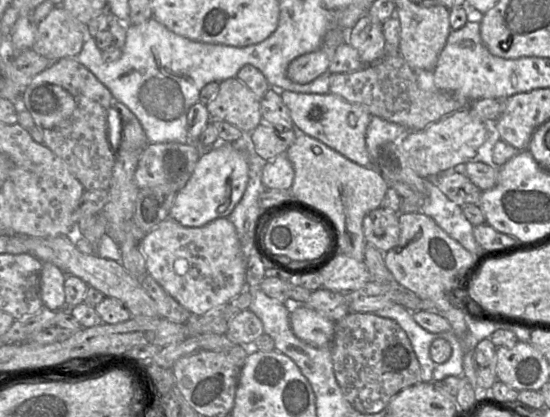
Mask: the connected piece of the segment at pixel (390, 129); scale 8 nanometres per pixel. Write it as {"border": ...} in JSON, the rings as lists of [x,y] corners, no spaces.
{"border":[[[372,116],[366,131],[366,148],[375,167],[380,146],[385,143],[400,141],[408,130],[396,123],[389,122],[377,116]]]}

